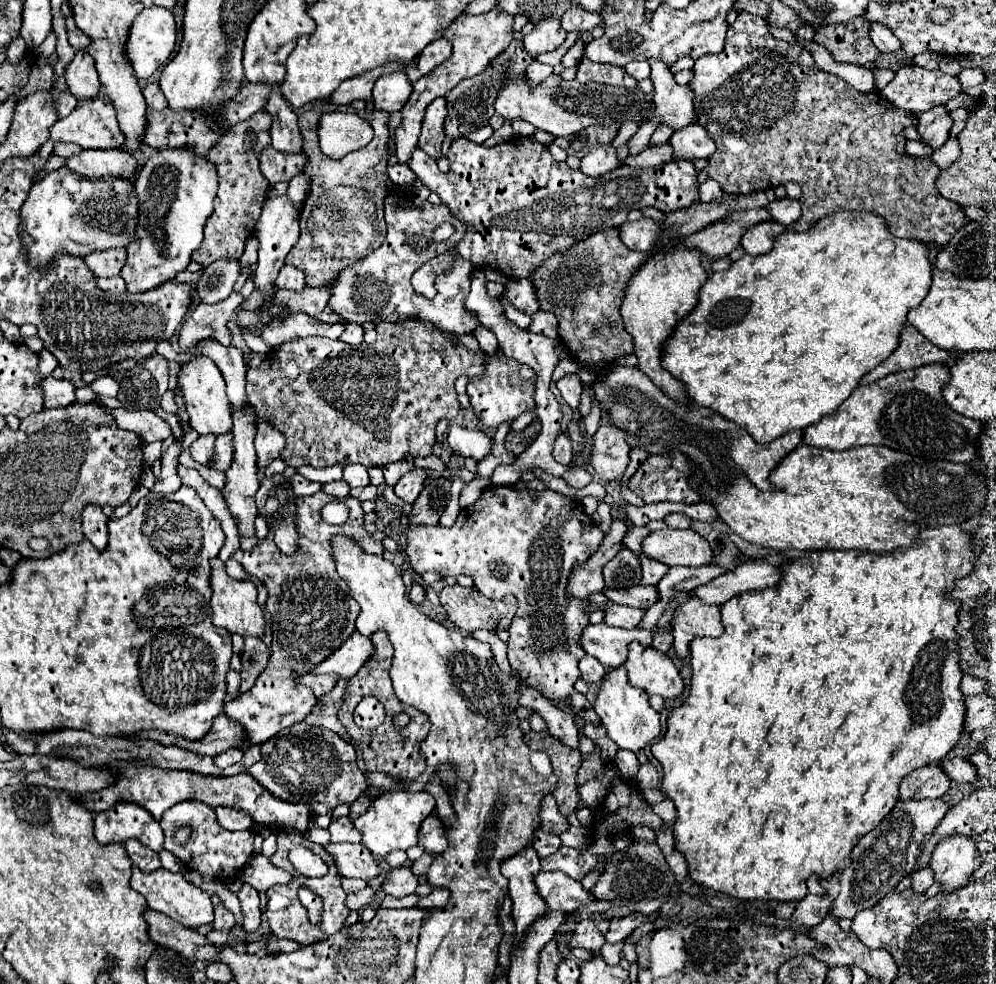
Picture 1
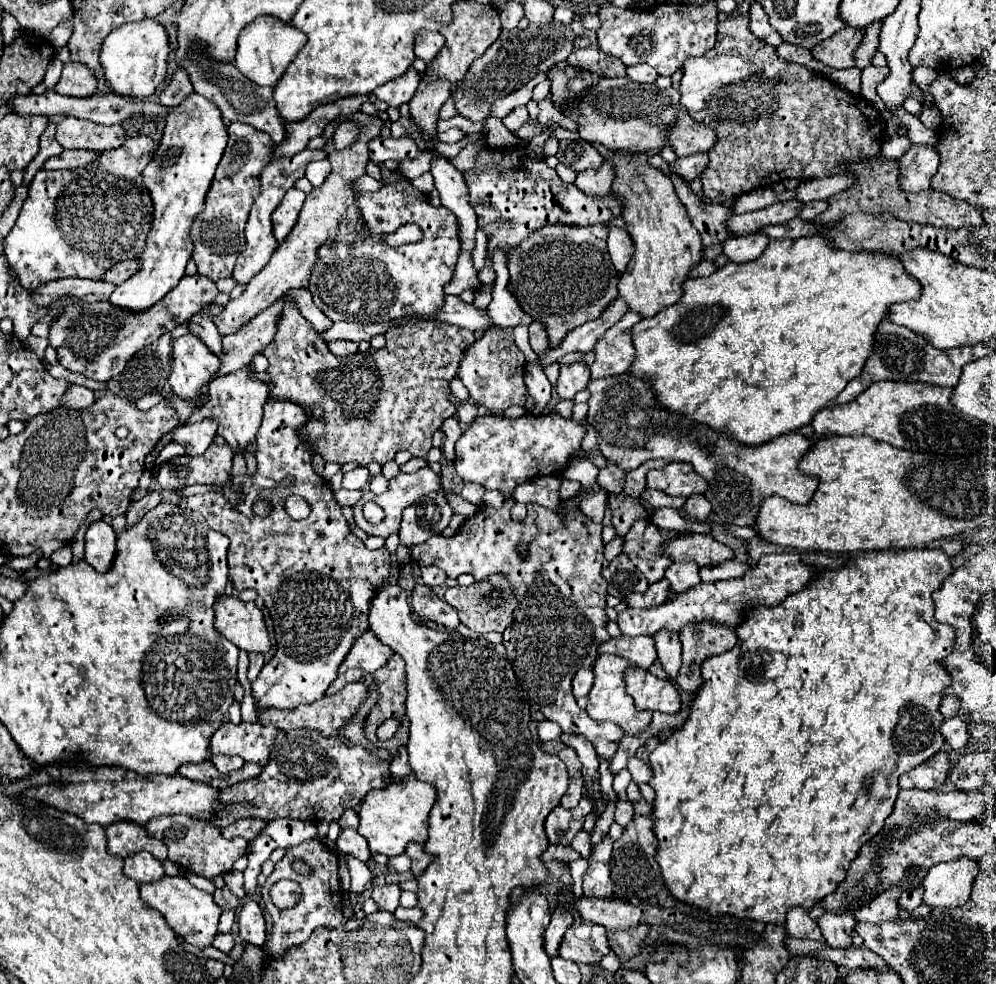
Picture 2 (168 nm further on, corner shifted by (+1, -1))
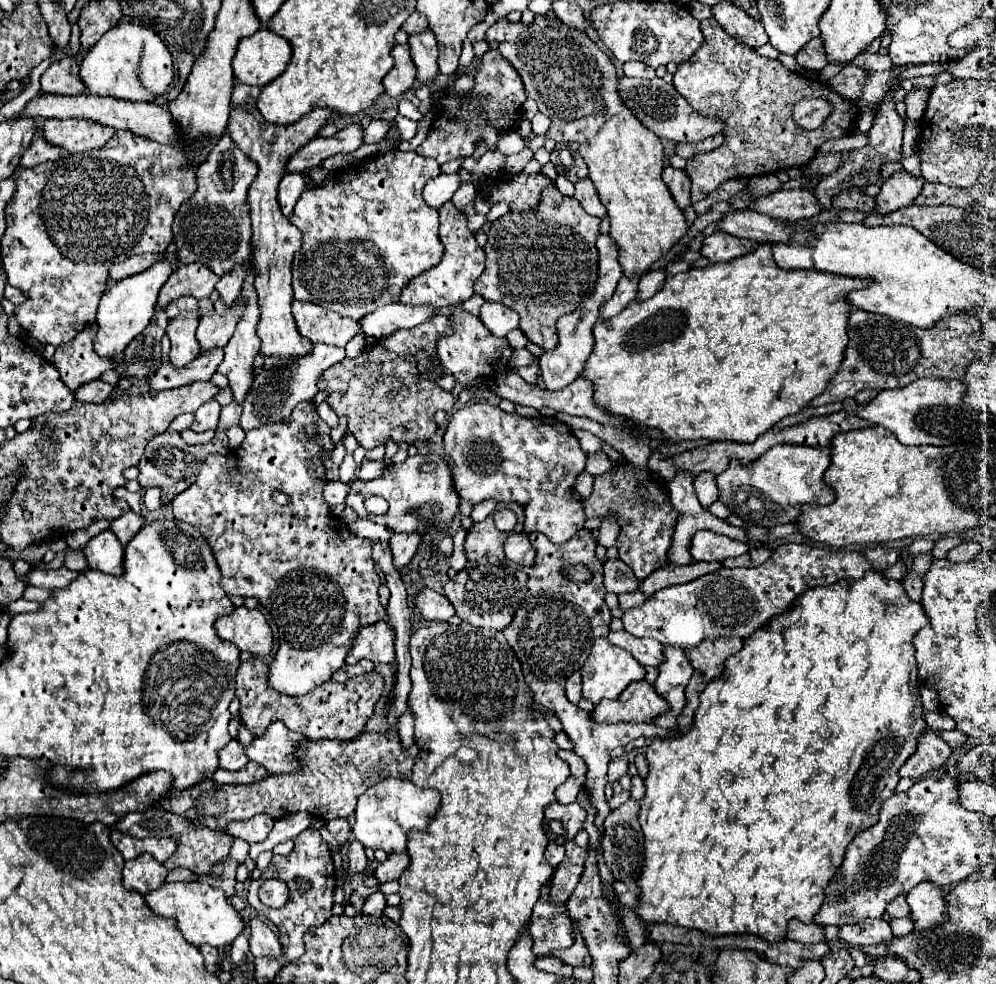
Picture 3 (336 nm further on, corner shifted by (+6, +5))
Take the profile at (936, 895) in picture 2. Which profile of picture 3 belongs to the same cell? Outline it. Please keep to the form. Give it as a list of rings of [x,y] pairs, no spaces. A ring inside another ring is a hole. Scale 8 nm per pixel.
[[[921,882],[907,894],[907,904],[915,920],[915,930],[933,928],[947,918],[945,890],[933,882]]]

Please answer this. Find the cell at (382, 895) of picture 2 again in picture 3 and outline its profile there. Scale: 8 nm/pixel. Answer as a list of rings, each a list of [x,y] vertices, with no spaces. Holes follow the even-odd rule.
[[[377,890],[377,892],[373,892],[373,894],[367,896],[367,900],[363,904],[363,912],[371,914],[371,916],[381,916],[383,910],[385,910],[385,906],[387,906],[385,894],[381,890]]]

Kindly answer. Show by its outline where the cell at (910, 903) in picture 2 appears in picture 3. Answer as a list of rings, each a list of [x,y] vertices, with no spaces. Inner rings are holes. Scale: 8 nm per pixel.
[[[897,896],[893,902],[889,902],[887,906],[887,914],[893,916],[893,918],[903,918],[903,916],[909,916],[909,904],[905,902],[905,896]]]

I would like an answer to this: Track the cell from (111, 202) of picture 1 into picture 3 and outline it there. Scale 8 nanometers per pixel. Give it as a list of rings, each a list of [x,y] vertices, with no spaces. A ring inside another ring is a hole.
[[[115,132],[99,150],[85,154],[63,154],[59,162],[35,168],[17,168],[17,190],[7,204],[7,230],[1,238],[1,258],[11,286],[25,290],[29,302],[15,308],[19,326],[41,344],[59,346],[75,338],[95,318],[99,298],[105,292],[107,274],[113,264],[133,254],[163,254],[173,240],[171,224],[179,206],[193,196],[195,170],[183,170],[181,150],[163,146],[133,132]]]

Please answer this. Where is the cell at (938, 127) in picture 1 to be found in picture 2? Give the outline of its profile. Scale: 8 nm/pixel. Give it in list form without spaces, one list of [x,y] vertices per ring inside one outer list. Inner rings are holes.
[[[912,144],[910,150],[898,160],[900,176],[898,184],[906,192],[922,192],[930,188],[930,180],[938,170],[938,152],[932,146]]]

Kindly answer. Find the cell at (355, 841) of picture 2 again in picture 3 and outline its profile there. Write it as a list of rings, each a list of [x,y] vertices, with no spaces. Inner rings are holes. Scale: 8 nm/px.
[[[351,840],[347,846],[347,860],[351,872],[363,872],[367,866],[367,858],[363,852],[363,844],[359,840]]]

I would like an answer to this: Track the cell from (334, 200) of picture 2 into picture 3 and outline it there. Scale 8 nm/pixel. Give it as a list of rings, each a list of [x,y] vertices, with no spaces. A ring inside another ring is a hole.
[[[241,298],[233,300],[233,304],[225,306],[225,312],[219,314],[217,310],[201,316],[199,328],[197,328],[197,340],[201,342],[201,352],[225,346],[229,338],[235,332],[235,326],[247,306],[241,304]]]

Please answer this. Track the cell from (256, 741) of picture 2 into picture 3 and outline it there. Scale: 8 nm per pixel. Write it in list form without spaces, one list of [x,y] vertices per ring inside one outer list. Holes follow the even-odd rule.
[[[273,722],[263,736],[253,738],[253,742],[249,746],[243,746],[243,750],[251,762],[257,762],[271,774],[281,774],[297,770],[293,750],[299,740],[303,740],[301,734],[285,728],[283,722]]]

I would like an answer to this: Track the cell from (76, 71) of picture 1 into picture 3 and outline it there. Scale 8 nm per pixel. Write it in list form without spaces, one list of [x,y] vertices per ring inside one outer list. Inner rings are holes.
[[[75,58],[53,62],[41,76],[41,90],[49,94],[89,94],[89,88],[79,76],[79,64]]]

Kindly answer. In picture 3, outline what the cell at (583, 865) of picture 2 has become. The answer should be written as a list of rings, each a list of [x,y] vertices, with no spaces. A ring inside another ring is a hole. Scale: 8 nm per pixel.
[[[573,920],[573,932],[575,932],[575,942],[573,942],[573,946],[555,950],[553,956],[561,958],[563,962],[569,962],[571,966],[581,966],[581,964],[583,964],[583,966],[589,966],[589,964],[591,964],[591,954],[589,954],[587,946],[585,946],[585,940],[583,940],[581,932],[579,932],[577,920]]]

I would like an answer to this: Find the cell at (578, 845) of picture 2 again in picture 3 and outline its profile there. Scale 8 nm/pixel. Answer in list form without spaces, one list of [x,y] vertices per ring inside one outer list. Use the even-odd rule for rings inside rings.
[[[573,840],[565,842],[565,860],[557,866],[555,876],[551,880],[551,894],[549,900],[553,904],[567,904],[571,892],[575,890],[581,874],[583,874],[583,864],[587,858],[587,850],[579,848]]]

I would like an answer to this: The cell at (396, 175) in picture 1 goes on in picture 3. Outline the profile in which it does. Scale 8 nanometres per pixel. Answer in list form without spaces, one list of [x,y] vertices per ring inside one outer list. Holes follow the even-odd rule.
[[[489,50],[483,56],[481,68],[475,74],[475,88],[467,96],[459,96],[453,92],[453,82],[443,90],[441,98],[437,98],[437,118],[425,138],[425,142],[417,148],[417,154],[429,156],[437,160],[439,164],[445,164],[449,160],[455,160],[459,156],[471,156],[477,142],[487,142],[489,150],[495,150],[497,136],[503,130],[509,130],[517,124],[521,116],[521,104],[525,100],[525,88],[523,80],[505,62],[505,58],[497,50]],[[477,96],[489,96],[491,100],[487,104],[479,104]]]

